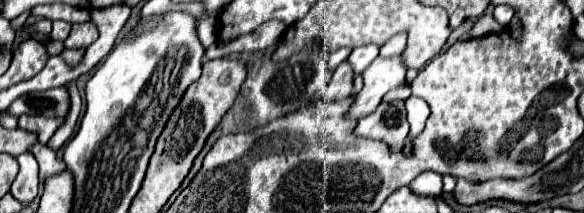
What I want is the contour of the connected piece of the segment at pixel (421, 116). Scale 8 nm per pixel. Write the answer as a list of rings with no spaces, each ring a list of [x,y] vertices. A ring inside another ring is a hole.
[[[408,98],[406,100],[406,110],[408,110],[408,122],[410,122],[410,136],[408,138],[412,140],[424,130],[430,108],[422,98]]]

